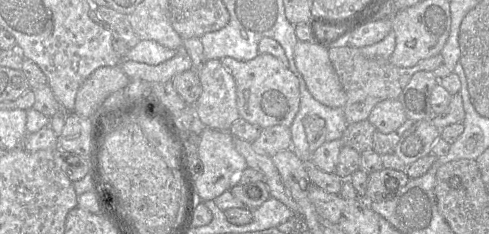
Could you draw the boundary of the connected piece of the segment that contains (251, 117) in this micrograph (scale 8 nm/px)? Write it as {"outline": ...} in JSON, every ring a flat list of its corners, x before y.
{"outline":[[259,53,249,61,239,61,231,57,220,61,235,80,240,118,260,129,275,125,291,127,299,110,300,93,298,79,289,68,267,53]]}

